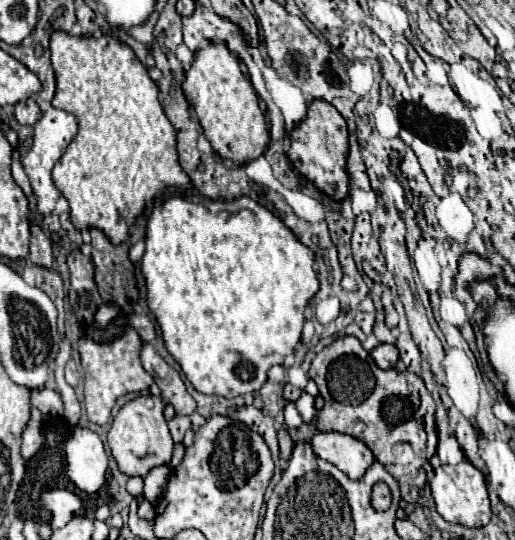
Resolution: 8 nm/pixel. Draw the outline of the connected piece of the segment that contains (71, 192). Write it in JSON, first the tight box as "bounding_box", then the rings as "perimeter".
{"bounding_box":[51,32,191,244],"perimeter":[[[53,32],[51,64],[57,80],[53,106],[71,112],[79,124],[77,136],[53,168],[53,182],[69,202],[71,222],[77,230],[99,228],[113,244],[121,244],[129,232],[129,226],[143,212],[145,202],[151,200],[161,188],[191,186],[189,176],[181,170],[177,160],[177,138],[159,104],[159,88],[149,78],[147,68],[139,62],[135,52],[109,34],[103,34],[101,38],[87,38],[71,36],[67,32]]]}

